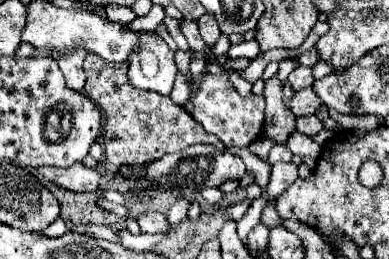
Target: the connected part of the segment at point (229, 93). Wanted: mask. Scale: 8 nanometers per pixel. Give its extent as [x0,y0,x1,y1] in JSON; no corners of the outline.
[192,69,266,147]

